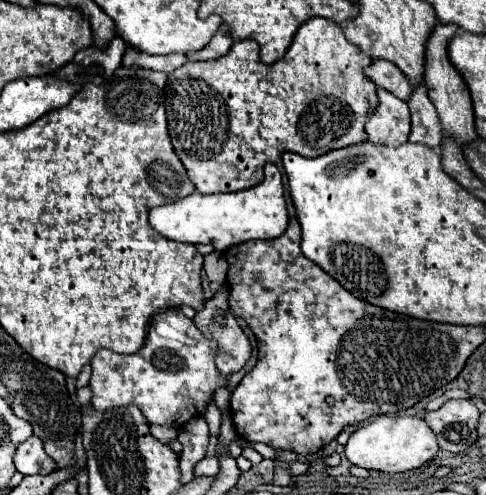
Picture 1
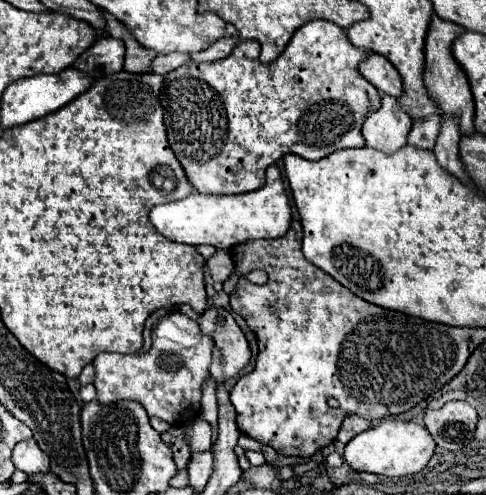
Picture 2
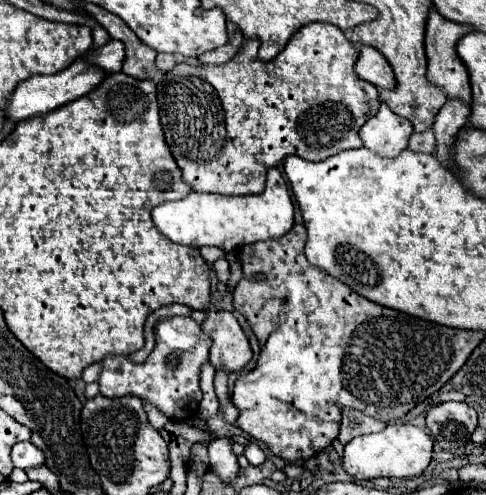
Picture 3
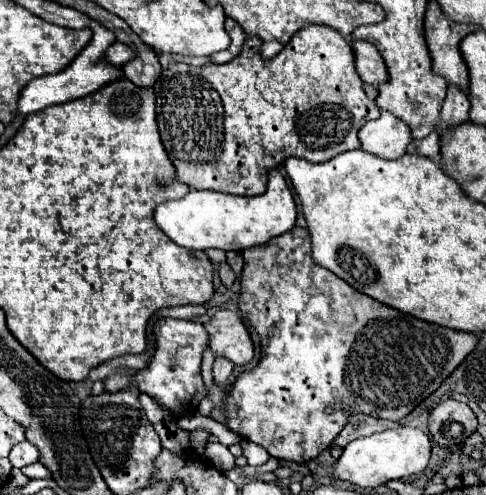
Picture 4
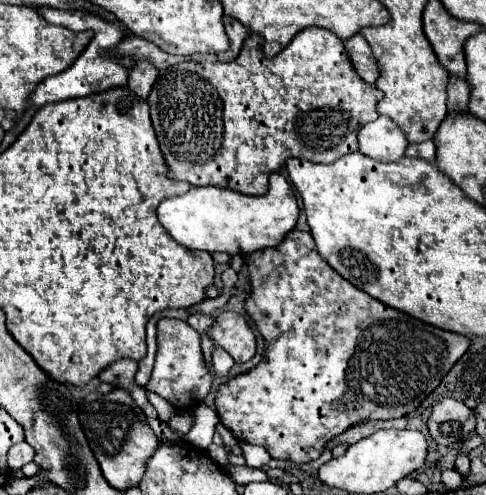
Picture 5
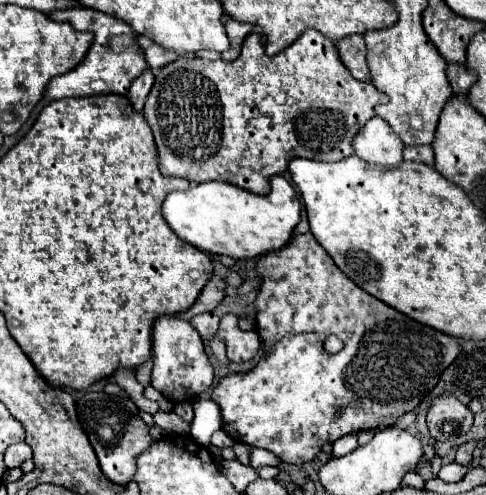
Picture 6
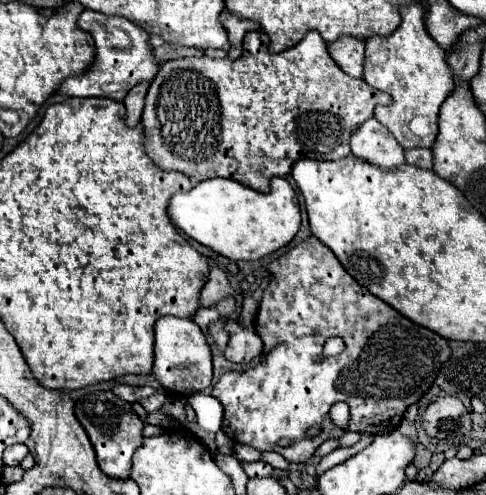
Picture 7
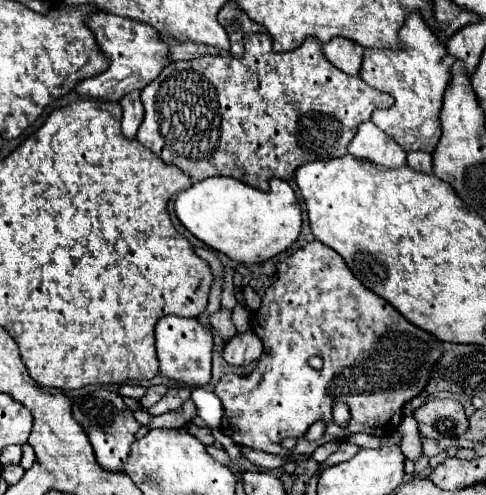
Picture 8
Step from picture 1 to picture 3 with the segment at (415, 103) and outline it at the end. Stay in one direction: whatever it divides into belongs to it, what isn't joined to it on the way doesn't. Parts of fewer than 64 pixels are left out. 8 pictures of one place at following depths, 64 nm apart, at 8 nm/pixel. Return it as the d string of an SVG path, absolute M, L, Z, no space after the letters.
M426 130L422 134L412 134L410 136L410 146L412 152L424 152L424 154L436 154L436 138L432 130Z

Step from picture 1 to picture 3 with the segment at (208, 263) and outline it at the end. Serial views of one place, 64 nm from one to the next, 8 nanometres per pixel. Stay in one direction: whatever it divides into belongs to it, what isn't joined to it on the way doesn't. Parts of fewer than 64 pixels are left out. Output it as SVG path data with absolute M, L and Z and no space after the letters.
M220 258L220 260L216 260L216 262L214 262L214 270L216 270L216 276L218 276L218 280L226 284L226 282L228 282L228 278L230 278L230 266L228 266L226 258Z

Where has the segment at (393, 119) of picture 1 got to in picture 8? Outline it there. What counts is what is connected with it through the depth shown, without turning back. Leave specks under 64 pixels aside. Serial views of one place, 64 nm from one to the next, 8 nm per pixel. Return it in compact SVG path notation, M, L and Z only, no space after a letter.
M372 122L360 124L358 134L348 144L348 152L384 168L400 168L406 164L406 152Z

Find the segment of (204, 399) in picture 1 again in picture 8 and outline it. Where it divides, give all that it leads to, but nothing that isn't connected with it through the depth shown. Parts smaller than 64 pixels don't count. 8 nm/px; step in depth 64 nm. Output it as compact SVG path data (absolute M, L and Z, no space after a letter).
M164 316L156 324L156 352L160 360L160 374L180 386L206 386L212 368L212 334L196 318Z

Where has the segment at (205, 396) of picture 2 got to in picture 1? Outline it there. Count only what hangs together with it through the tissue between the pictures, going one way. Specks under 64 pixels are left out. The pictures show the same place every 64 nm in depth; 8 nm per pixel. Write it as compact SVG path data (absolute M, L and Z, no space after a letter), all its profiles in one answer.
M214 398L208 402L208 408L206 408L206 412L204 412L204 418L206 418L208 426L210 426L210 434L216 436L218 430L220 430L220 418L222 418L222 412L220 412L218 406L214 404Z

